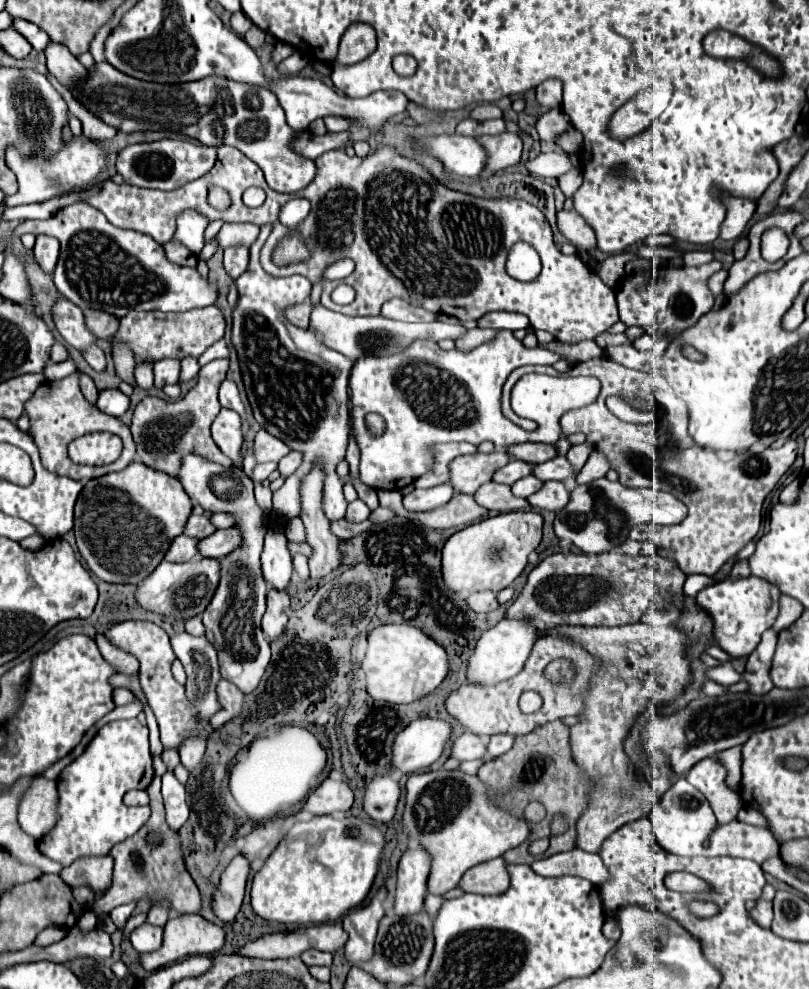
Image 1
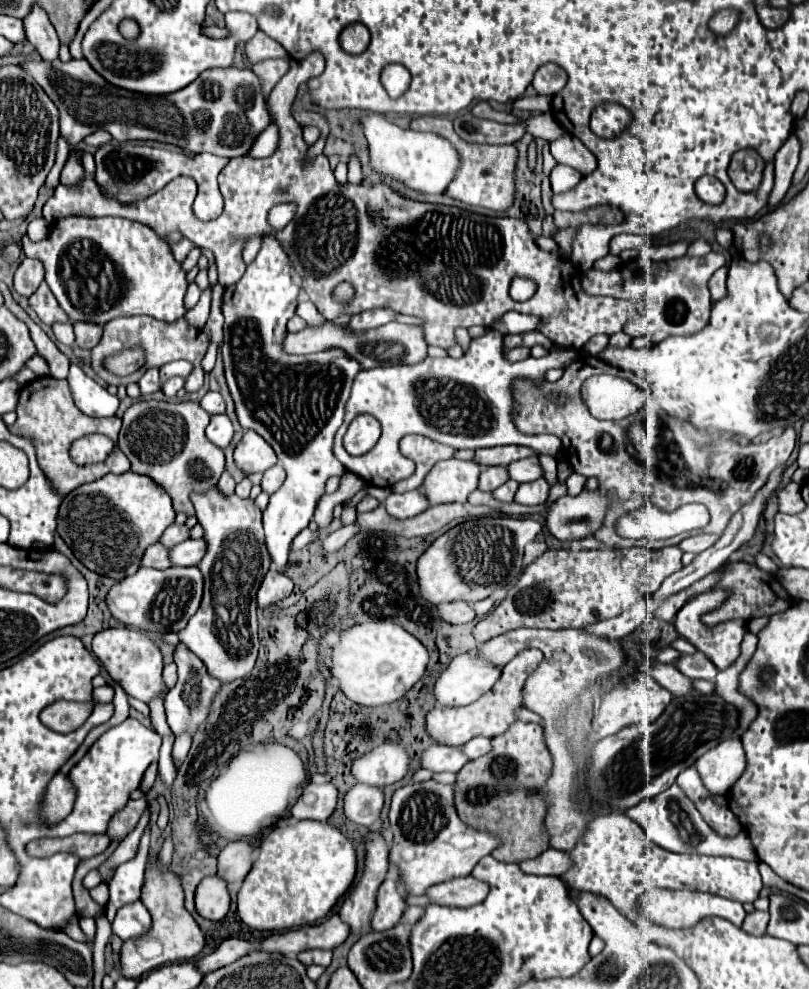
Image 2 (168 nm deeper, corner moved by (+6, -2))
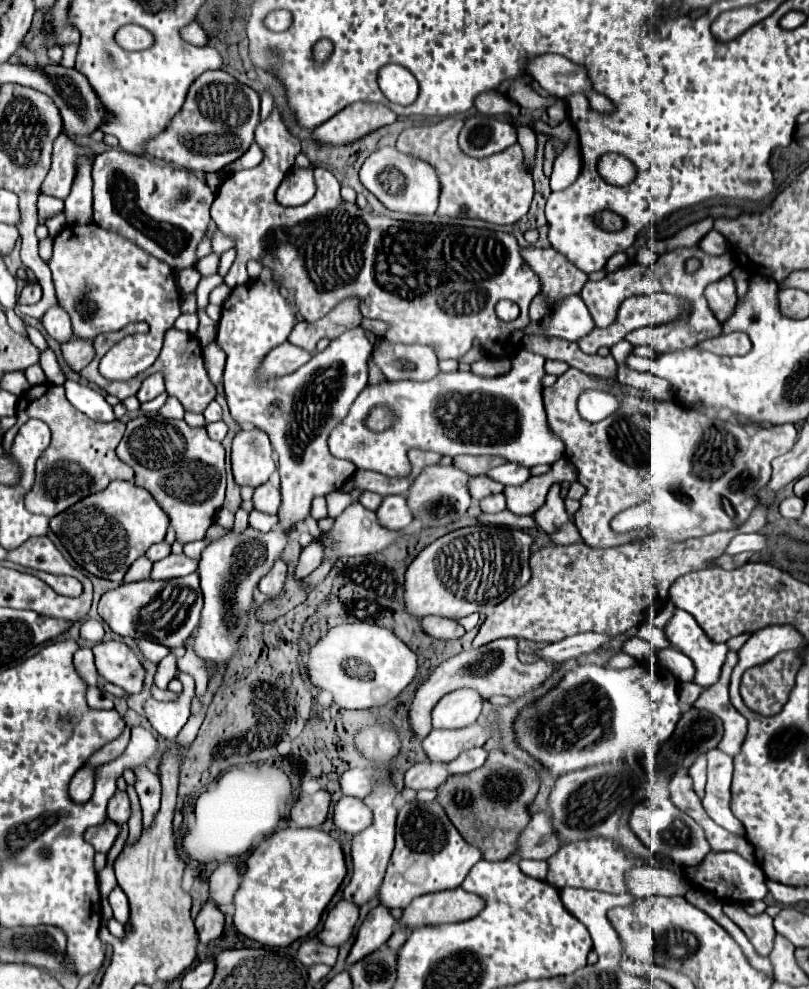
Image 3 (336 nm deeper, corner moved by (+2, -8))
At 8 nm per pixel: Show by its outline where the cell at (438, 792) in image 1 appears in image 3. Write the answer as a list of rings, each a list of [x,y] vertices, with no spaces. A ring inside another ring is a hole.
[[[408,802],[398,812],[396,848],[378,892],[380,904],[386,908],[406,908],[418,896],[458,888],[480,858],[482,852],[464,842],[440,804]]]

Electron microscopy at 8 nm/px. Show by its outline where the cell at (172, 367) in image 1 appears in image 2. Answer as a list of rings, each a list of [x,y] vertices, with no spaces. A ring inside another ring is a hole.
[[[158,368],[146,370],[146,374],[140,378],[138,384],[140,384],[140,390],[144,396],[158,392],[160,390],[160,370]]]

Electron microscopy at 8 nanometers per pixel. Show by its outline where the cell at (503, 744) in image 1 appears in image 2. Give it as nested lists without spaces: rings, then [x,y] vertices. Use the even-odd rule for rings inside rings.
[[[478,736],[478,738],[470,740],[470,742],[466,742],[466,744],[462,746],[462,750],[464,750],[464,754],[466,754],[470,760],[476,760],[476,758],[480,758],[480,756],[484,756],[484,754],[490,752],[490,738]]]

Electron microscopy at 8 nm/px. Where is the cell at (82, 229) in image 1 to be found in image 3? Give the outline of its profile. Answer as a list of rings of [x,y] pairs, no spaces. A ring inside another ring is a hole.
[[[84,224],[64,228],[54,238],[54,252],[48,262],[52,270],[52,280],[56,288],[58,302],[66,308],[72,320],[72,334],[82,340],[94,340],[102,332],[120,330],[130,322],[148,322],[150,330],[156,336],[164,336],[168,328],[174,326],[176,318],[180,316],[180,292],[176,286],[176,278],[172,268],[156,260],[154,256],[140,250],[130,240],[100,228],[98,224]]]

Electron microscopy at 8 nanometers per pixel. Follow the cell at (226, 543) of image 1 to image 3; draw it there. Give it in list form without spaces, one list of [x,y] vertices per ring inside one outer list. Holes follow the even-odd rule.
[[[170,554],[164,560],[156,562],[152,566],[150,578],[152,580],[170,580],[170,578],[178,578],[178,576],[186,576],[190,572],[194,572],[198,568],[198,562],[184,556],[184,554]]]

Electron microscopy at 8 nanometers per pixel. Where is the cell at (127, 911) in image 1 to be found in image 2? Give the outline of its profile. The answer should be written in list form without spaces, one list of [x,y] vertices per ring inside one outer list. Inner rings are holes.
[[[146,828],[142,840],[140,840],[140,848],[134,860],[122,864],[116,868],[108,888],[110,888],[110,900],[104,908],[108,922],[114,920],[116,910],[140,900],[140,890],[144,884],[144,868],[146,868],[146,856],[148,856],[148,844],[150,844],[150,830]]]

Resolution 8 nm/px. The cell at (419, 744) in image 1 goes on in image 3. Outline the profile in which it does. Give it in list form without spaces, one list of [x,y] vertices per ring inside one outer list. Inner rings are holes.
[[[364,768],[346,770],[340,776],[340,790],[344,796],[364,798],[370,792],[370,774]]]

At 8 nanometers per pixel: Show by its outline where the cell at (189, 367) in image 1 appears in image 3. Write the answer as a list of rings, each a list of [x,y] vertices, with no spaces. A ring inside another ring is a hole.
[[[168,396],[168,400],[164,402],[164,406],[158,410],[158,414],[164,416],[164,418],[168,418],[168,420],[170,420],[170,418],[182,420],[182,418],[184,418],[184,408],[182,408],[182,404],[178,404],[176,398]]]

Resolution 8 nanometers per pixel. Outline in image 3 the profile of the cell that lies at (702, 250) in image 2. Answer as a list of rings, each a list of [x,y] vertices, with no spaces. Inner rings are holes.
[[[710,230],[700,242],[698,242],[698,246],[704,250],[704,252],[708,252],[708,254],[712,254],[712,256],[718,256],[718,254],[722,254],[722,252],[726,252],[726,248],[728,248],[728,242],[726,242],[726,238],[720,234],[720,232],[716,232],[716,230]]]

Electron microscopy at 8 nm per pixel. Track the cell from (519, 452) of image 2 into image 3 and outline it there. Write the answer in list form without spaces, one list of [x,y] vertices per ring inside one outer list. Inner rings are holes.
[[[454,456],[452,466],[456,466],[462,472],[468,472],[468,476],[480,476],[486,474],[490,468],[504,464],[506,460],[498,456]]]

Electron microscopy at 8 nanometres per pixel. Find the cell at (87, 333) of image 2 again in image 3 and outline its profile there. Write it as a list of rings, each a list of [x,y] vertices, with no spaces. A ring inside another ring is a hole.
[[[72,338],[70,342],[60,344],[62,348],[62,356],[66,360],[66,364],[74,370],[80,372],[84,366],[88,366],[94,358],[94,348],[90,340],[80,340],[80,338]]]

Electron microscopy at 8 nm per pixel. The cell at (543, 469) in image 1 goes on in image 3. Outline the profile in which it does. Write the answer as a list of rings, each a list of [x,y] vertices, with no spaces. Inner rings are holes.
[[[508,462],[508,464],[500,464],[498,468],[492,468],[486,476],[490,476],[492,480],[496,480],[504,486],[508,486],[508,484],[518,486],[518,484],[524,484],[530,478],[530,470],[520,466],[520,464],[510,464]]]

